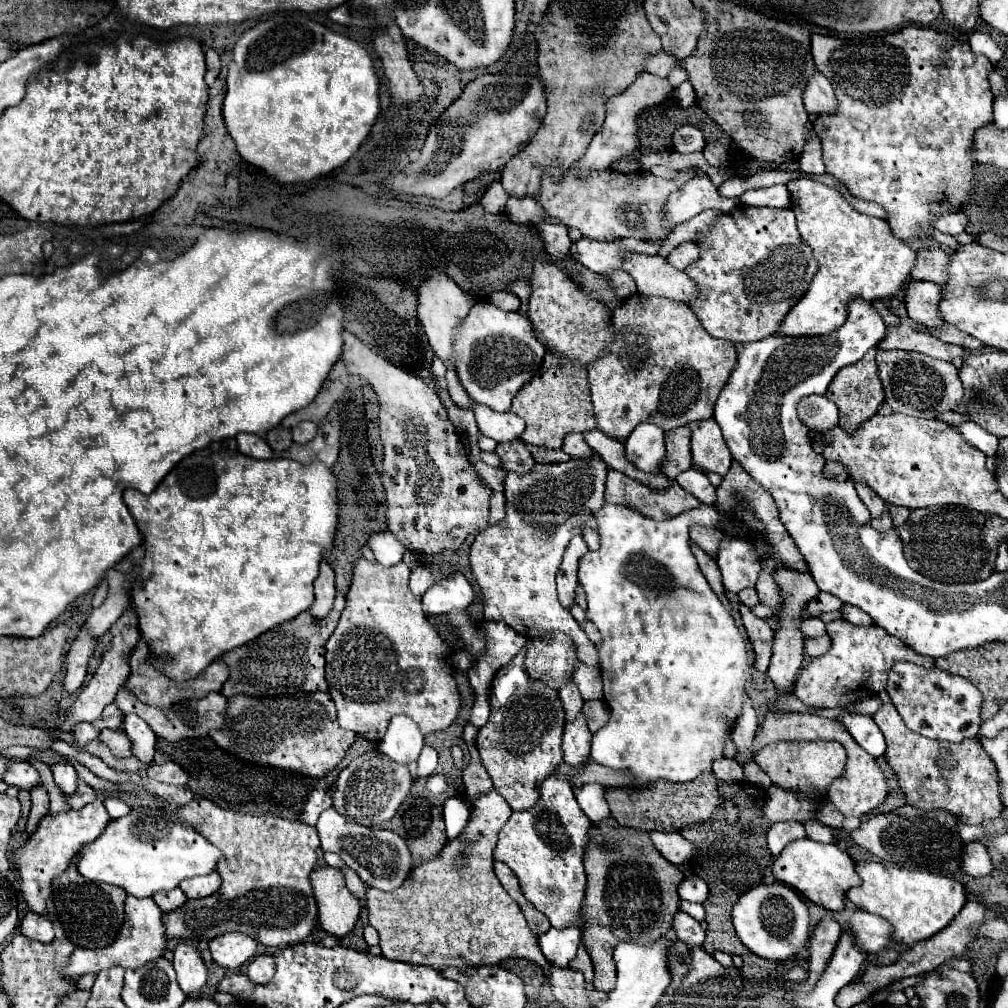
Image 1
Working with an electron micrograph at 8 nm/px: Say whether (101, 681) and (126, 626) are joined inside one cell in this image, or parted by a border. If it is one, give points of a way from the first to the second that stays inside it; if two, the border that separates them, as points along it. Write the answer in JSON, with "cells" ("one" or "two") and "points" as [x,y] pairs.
{"cells":"one","points":[[111,673],[124,646]]}

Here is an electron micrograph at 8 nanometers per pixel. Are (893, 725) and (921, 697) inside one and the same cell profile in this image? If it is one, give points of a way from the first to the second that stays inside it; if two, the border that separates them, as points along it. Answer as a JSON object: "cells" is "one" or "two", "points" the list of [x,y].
{"cells":"two","points":[[892,704],[897,708],[907,727],[911,731],[923,735],[923,737],[953,743],[960,743],[965,739],[978,737]]}

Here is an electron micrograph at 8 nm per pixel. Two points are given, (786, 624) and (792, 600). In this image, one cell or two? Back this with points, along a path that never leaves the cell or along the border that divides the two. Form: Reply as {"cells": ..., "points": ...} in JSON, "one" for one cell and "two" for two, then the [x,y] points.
{"cells":"one","points":[[787,612]]}

